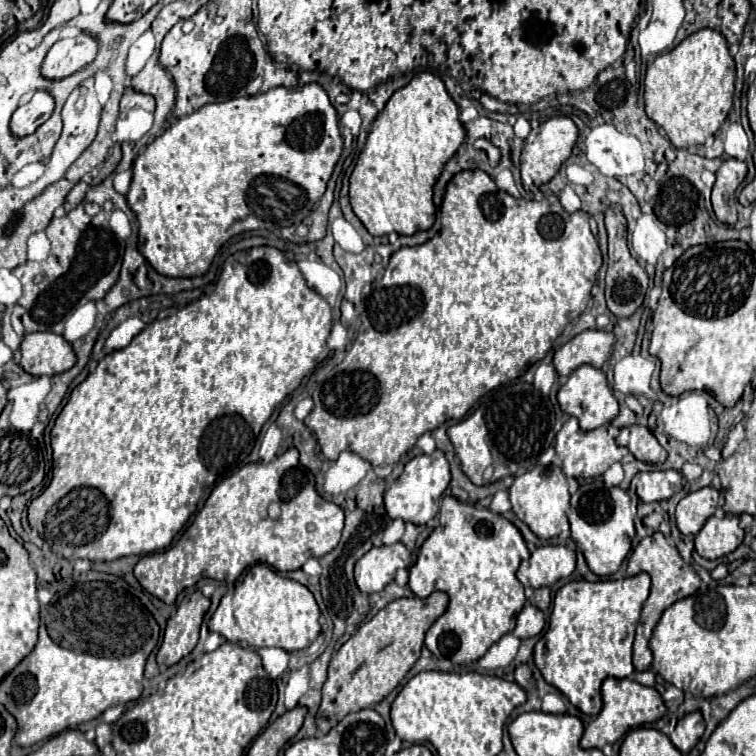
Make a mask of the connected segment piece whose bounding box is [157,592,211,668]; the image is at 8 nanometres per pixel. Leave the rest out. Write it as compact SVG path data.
M195 592L189 598L181 600L175 616L167 622L163 642L157 652L157 664L161 668L177 664L195 648L199 640L199 626L205 612L209 610L209 604L209 598L205 598L201 592Z

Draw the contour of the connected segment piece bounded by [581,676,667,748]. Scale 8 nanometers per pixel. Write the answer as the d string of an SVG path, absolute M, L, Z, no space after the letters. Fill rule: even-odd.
M613 676L605 678L601 686L601 696L603 696L603 710L585 728L581 738L581 748L603 748L605 744L613 744L631 728L655 722L667 712L667 706L655 688L643 686L631 678L613 678Z

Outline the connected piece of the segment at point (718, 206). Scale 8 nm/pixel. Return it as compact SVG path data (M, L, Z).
M735 158L725 160L717 170L717 182L713 186L711 202L717 220L723 224L733 226L737 222L735 210L731 210L731 202L735 198L735 190L745 180L745 174L747 174L747 164Z

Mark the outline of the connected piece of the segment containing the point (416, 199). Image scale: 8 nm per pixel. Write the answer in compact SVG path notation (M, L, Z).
M419 72L413 80L399 88L385 108L377 114L371 132L367 136L365 148L359 154L355 170L351 174L351 188L349 200L355 216L363 222L369 234L373 236L387 236L391 232L397 234L415 234L419 230L431 228L435 222L435 206L433 206L433 184L439 178L445 162L457 152L461 142L465 140L465 128L459 122L459 108L451 100L445 90L441 78L433 76L431 72Z

